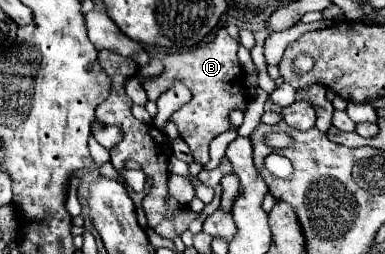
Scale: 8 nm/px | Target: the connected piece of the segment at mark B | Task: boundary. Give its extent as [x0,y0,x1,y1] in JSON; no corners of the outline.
[143,28,247,162]

